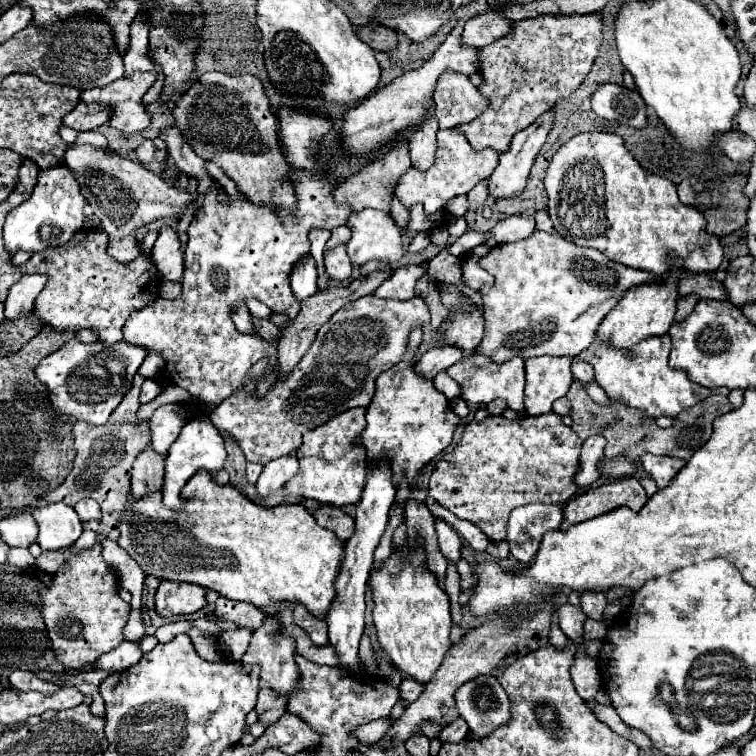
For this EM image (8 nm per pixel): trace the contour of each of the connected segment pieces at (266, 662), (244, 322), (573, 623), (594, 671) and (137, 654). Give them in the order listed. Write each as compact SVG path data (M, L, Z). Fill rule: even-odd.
M268 615L268 623L260 627L260 631L252 633L252 641L248 651L242 657L242 665L247 673L250 673L253 665L260 667L260 681L268 683L268 687L278 695L278 697L290 697L296 693L296 689L302 683L298 665L294 661L294 643L288 637L278 635L278 615Z
M240 303L236 309L234 309L234 313L232 313L234 317L234 323L236 323L236 329L240 331L240 333L252 333L254 331L254 325L252 325L252 315L250 315L250 311L248 311L248 307L244 305L244 303Z
M564 605L558 611L558 625L564 631L564 635L568 639L574 639L578 643L582 643L582 621L586 619L584 611L580 607L574 605Z
M580 649L576 653L574 665L572 665L572 679L574 679L574 687L576 687L578 695L584 701L592 701L594 695L596 695L596 691L602 685L598 663L596 663L596 659L586 657L584 649Z
M124 641L120 647L116 647L114 651L110 653L104 653L102 657L98 657L94 661L94 665L98 669L104 669L104 671L110 671L110 673L120 673L120 671L126 671L128 667L132 667L134 663L138 663L138 659L142 657L142 651L140 651L140 645L138 643L130 643L130 641Z

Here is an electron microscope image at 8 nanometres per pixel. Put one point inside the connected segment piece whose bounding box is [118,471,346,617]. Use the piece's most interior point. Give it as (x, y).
(222, 541)

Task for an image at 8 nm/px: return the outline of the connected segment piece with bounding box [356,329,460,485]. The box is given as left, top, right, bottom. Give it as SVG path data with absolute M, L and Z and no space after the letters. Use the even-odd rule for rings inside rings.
M414 329L410 333L408 351L404 359L392 369L388 369L384 375L380 375L380 379L376 381L376 395L372 397L372 403L368 405L368 411L366 411L368 425L356 439L366 447L368 461L390 457L392 471L394 471L394 477L392 477L394 485L402 475L406 475L408 481L412 483L414 475L430 459L434 459L440 451L444 451L450 445L454 429L460 423L460 417L452 411L448 399L432 387L432 381L414 373L414 351L418 349L420 341L422 341L422 331ZM390 373L396 373L392 381L394 391L388 391Z

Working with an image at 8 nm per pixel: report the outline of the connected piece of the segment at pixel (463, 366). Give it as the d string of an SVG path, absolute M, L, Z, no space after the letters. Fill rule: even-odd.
M464 357L452 367L446 369L446 373L462 387L462 399L466 403L474 405L488 405L494 399L502 399L508 403L508 409L514 409L518 413L524 411L524 361L522 359L510 359L508 363L492 363L484 357Z

